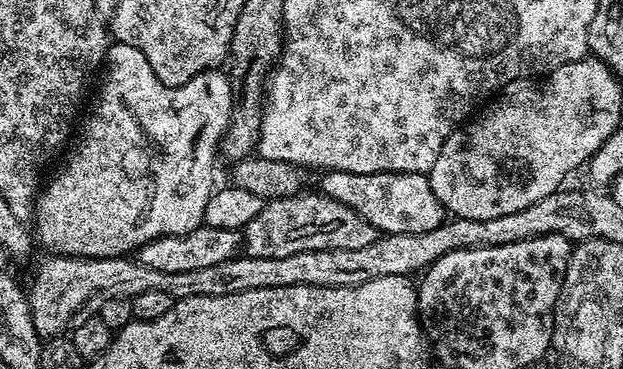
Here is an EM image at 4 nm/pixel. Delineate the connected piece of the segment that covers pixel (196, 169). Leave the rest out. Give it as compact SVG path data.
M114 42L114 43L111 43L111 44L110 44L110 45L109 45L109 47L107 47L107 50L106 50L106 59L105 59L105 61L104 61L104 72L105 72L105 68L106 68L106 81L104 81L104 82L103 82L103 84L102 84L102 89L100 89L100 90L99 90L99 92L98 92L98 101L96 101L96 102L95 102L95 104L94 104L94 109L92 109L92 110L91 110L91 112L90 112L90 117L88 117L88 118L87 118L87 120L86 120L86 121L84 121L84 122L83 122L83 124L82 124L82 137L80 137L80 138L79 138L79 140L78 140L78 145L76 145L76 146L75 146L75 148L74 148L74 153L72 153L72 154L71 154L71 156L70 156L70 161L68 161L68 162L67 162L67 164L66 164L66 169L64 169L64 170L63 170L63 172L62 172L62 173L60 173L60 174L59 174L59 176L58 176L58 177L56 177L56 178L55 178L55 180L54 180L54 181L52 181L52 182L51 182L51 184L50 184L50 185L48 185L48 184L49 184L49 183L47 183L47 184L46 184L46 185L45 185L45 187L43 187L43 188L42 188L42 189L41 189L41 192L40 192L40 195L39 195L39 197L38 197L38 199L37 199L37 201L36 201L36 207L35 207L35 210L34 210L34 218L33 218L33 223L34 223L34 224L35 224L35 225L37 225L37 224L38 224L38 230L37 230L37 229L36 229L36 236L37 236L37 239L38 239L38 240L39 240L39 241L40 241L40 244L41 244L41 240L40 240L40 239L42 239L42 244L43 244L43 246L44 246L44 247L46 247L46 248L51 248L51 249L48 249L48 250L49 250L49 251L50 251L50 252L51 252L51 253L54 253L54 254L57 254L57 255L59 255L59 256L75 256L75 257L78 257L78 258L80 258L80 259L112 259L112 258L114 258L114 257L129 257L129 256L130 256L130 255L131 255L131 254L134 254L134 253L137 253L137 251L138 251L138 249L139 249L139 248L142 248L142 247L143 247L143 246L145 246L145 245L146 245L146 244L147 244L147 243L148 243L148 242L152 242L152 241L153 241L153 240L154 240L154 239L156 239L156 238L164 238L164 237L165 237L165 236L183 236L183 235L184 235L184 234L188 234L188 233L189 233L189 232L191 232L191 231L192 231L192 230L196 230L196 229L197 229L197 228L201 228L201 227L203 227L203 224L204 224L204 206L208 206L208 198L209 198L209 197L210 197L210 194L211 194L211 192L213 192L213 191L215 191L215 188L216 188L216 183L215 183L215 184L214 184L214 156L215 156L215 160L216 160L216 149L217 149L217 148L218 148L218 147L219 147L219 145L221 145L221 142L222 142L222 135L224 135L224 133L225 133L225 132L226 132L226 128L227 128L227 127L228 127L228 125L229 125L229 124L230 124L230 116L231 116L231 115L232 115L232 113L233 113L233 112L234 112L234 106L235 106L235 103L236 103L236 88L235 88L235 85L234 85L234 84L233 84L233 83L232 83L232 80L231 80L231 77L230 77L230 76L229 76L229 75L227 75L227 73L226 73L226 72L225 72L225 71L222 71L222 70L211 70L211 71L208 71L208 72L201 72L201 73L200 73L200 74L196 74L196 78L192 78L192 79L191 79L191 80L189 80L189 81L188 81L188 82L184 82L184 86L176 86L176 87L175 87L175 88L173 88L173 87L172 87L172 86L164 86L164 82L160 82L160 78L156 78L156 74L155 74L155 73L154 73L154 71L153 71L153 70L152 70L152 66L148 66L148 58L144 58L144 54L140 54L140 50L136 50L136 46L128 46L128 45L127 45L127 44L119 44L119 43L117 43L117 42Z

